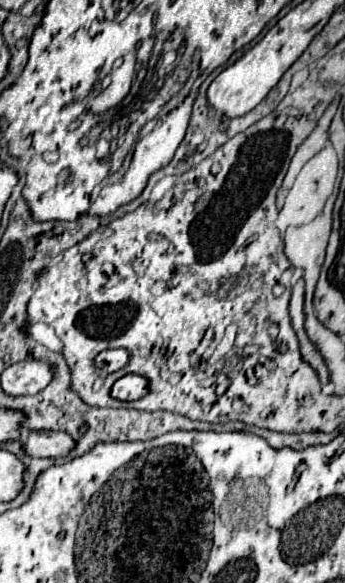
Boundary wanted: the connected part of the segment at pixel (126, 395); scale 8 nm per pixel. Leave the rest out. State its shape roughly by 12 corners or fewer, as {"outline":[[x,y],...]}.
{"outline":[[134,374],[118,378],[110,388],[116,400],[138,400],[146,380]]}

